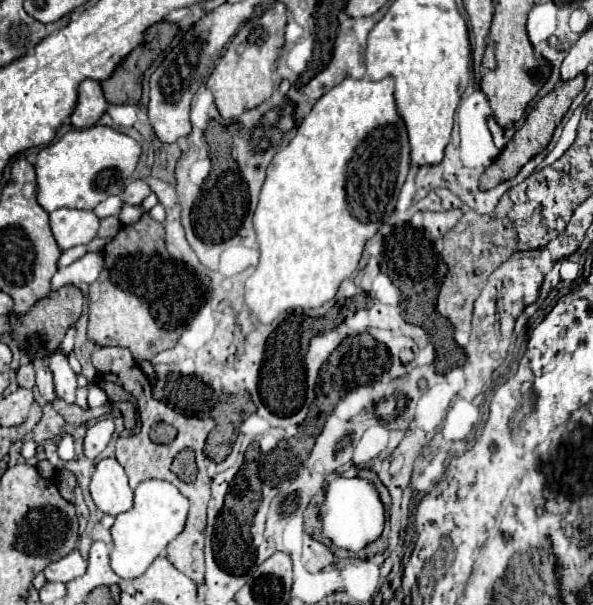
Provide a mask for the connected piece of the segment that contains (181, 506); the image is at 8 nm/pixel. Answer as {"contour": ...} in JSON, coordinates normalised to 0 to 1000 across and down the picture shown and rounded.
{"contour":[[[251,792],[228,805],[224,841],[194,855],[187,871],[191,911],[187,911],[187,940],[207,957],[228,957],[245,947],[251,931],[272,917],[288,891],[295,891],[315,858],[319,828],[302,815],[302,808],[282,795]]]}

